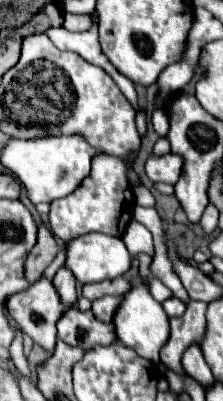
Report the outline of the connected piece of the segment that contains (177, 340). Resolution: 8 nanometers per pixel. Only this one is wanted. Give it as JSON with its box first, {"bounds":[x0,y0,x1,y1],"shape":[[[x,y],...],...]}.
{"bounds":[161,302,207,374],"shape":[[[189,302],[183,316],[169,320],[171,334],[169,334],[169,340],[165,342],[165,346],[161,348],[161,362],[169,370],[173,370],[177,374],[185,374],[181,356],[191,344],[203,342],[205,330],[207,330],[206,311],[207,303]]]}

